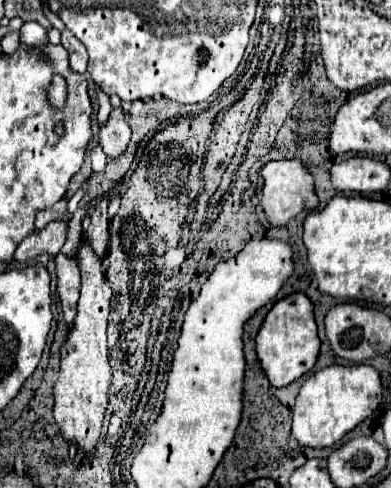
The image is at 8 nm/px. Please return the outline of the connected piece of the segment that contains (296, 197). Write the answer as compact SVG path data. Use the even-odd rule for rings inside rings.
M275 160L267 162L261 170L259 176L263 178L263 186L259 192L263 212L271 226L285 226L291 218L295 218L301 210L305 208L315 208L317 206L317 196L315 196L315 186L313 178L307 172L307 168L297 160Z

